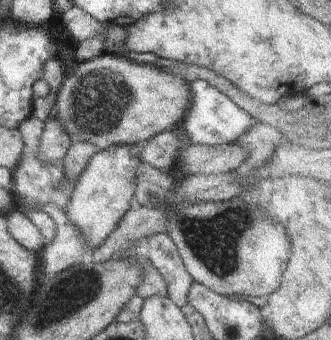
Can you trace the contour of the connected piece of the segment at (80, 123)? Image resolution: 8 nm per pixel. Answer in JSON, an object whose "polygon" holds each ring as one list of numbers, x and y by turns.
{"polygon":[[102,52,94,59,80,62,77,70,63,78,54,104,54,116,64,124,73,140,94,144,99,152,111,145,141,145,163,131,178,130,190,106,190,96,190,86,181,77,153,65]]}

